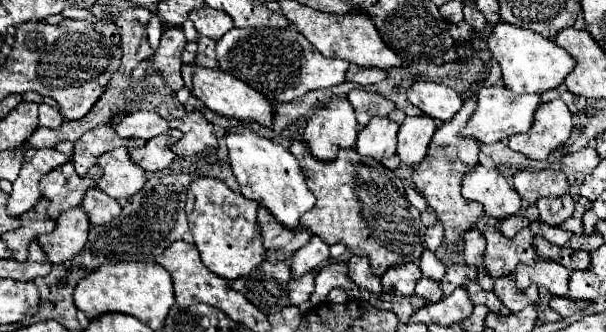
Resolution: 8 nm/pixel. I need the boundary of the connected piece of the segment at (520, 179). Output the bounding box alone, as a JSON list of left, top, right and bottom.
[513,170,569,214]

